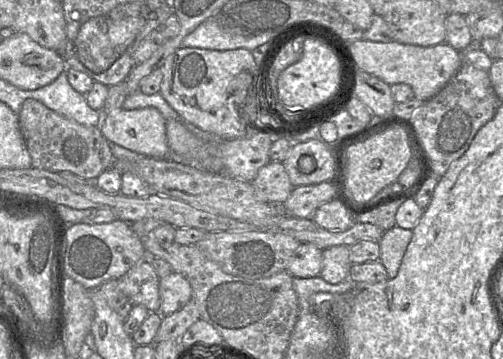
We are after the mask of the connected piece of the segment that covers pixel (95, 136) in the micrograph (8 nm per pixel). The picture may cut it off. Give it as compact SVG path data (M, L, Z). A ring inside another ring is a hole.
M35 99L24 101L18 118L32 167L53 172L68 171L88 181L94 181L103 170L113 167L109 141L99 127L68 119Z

